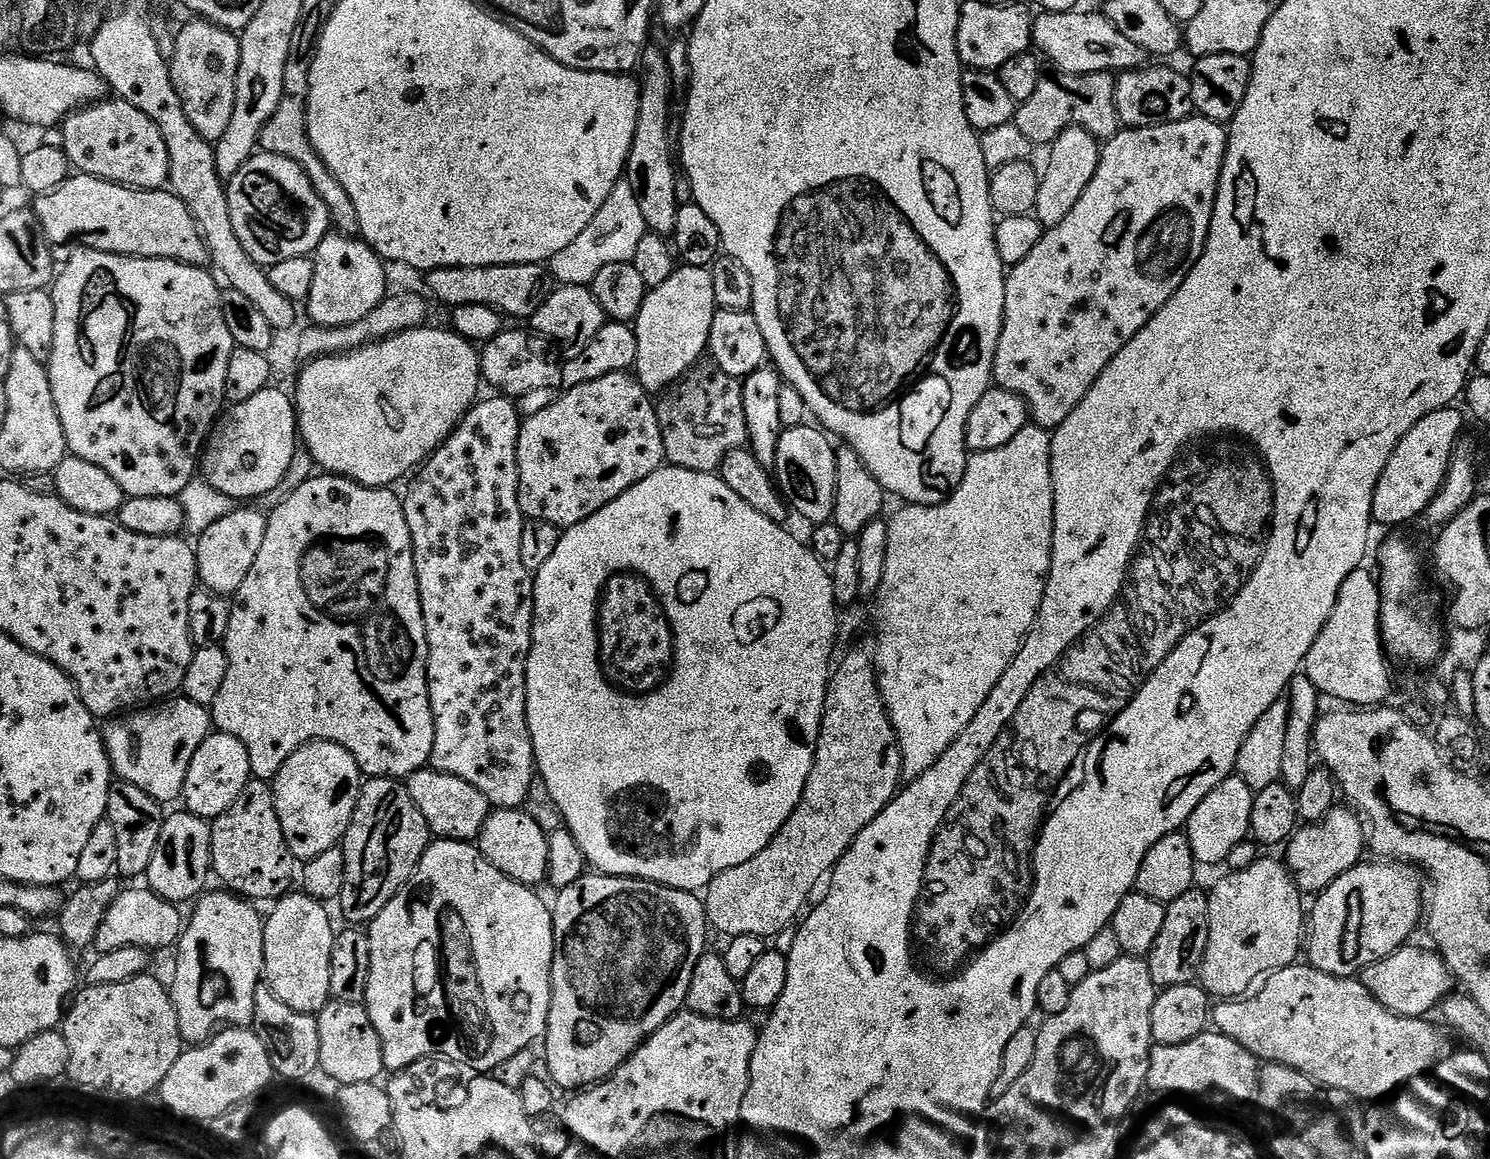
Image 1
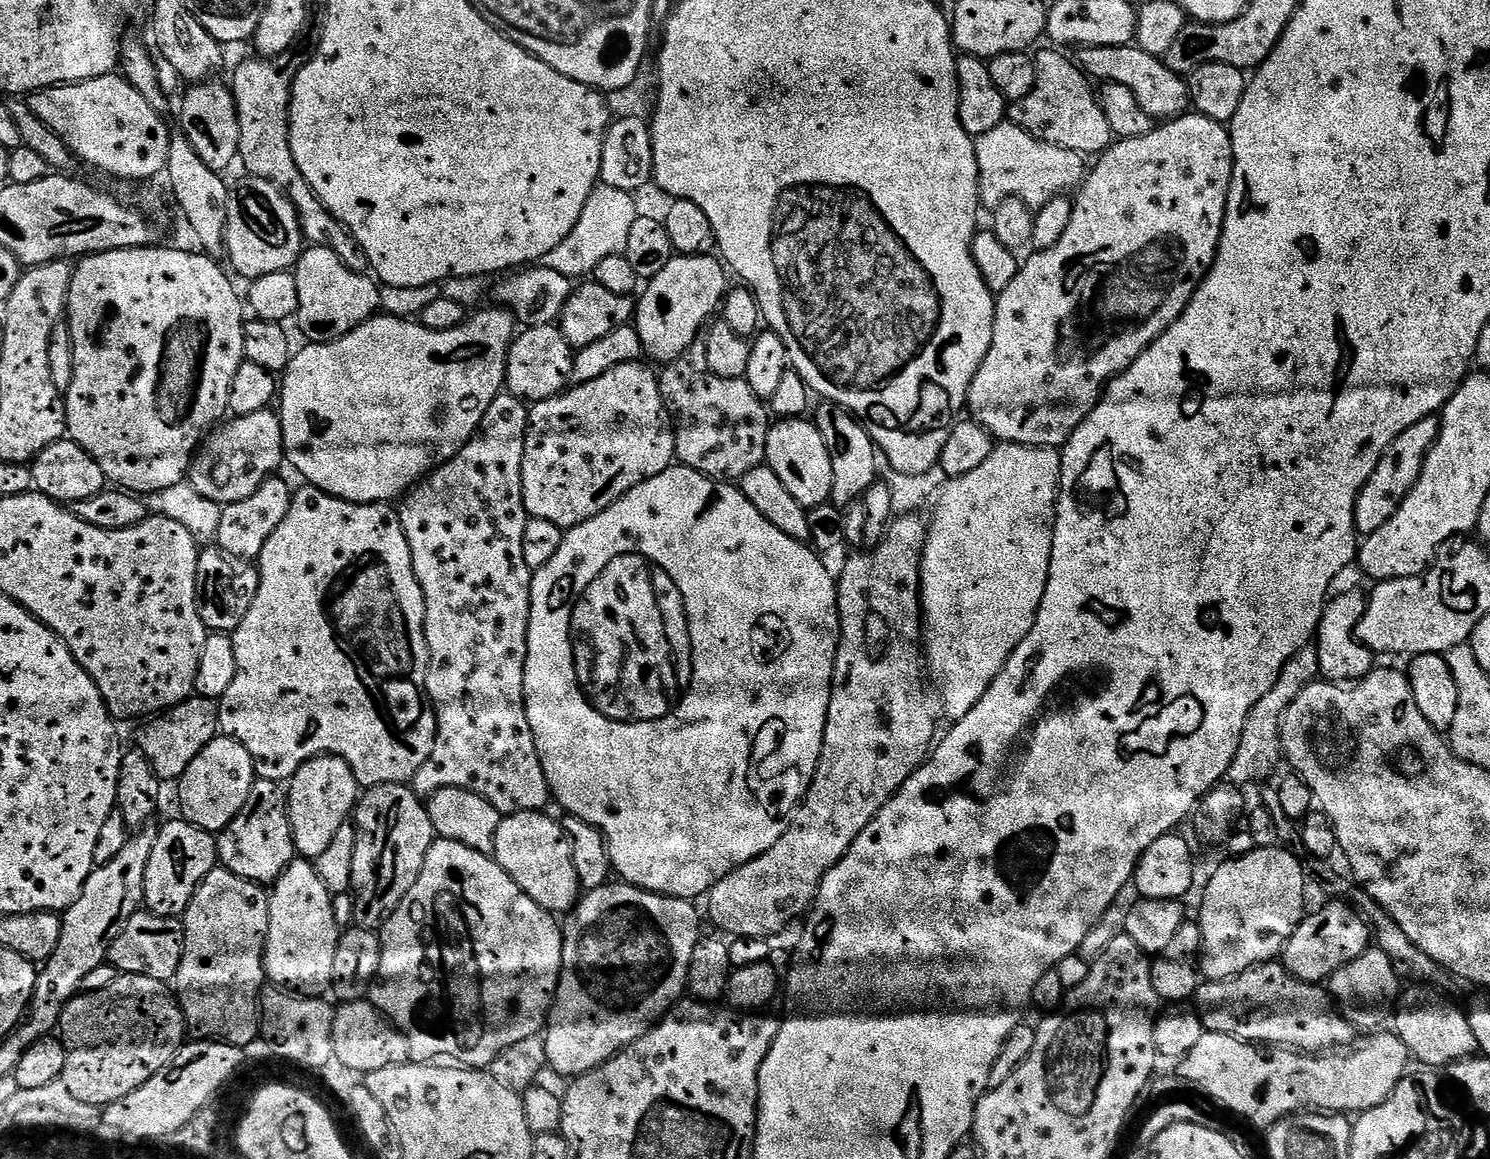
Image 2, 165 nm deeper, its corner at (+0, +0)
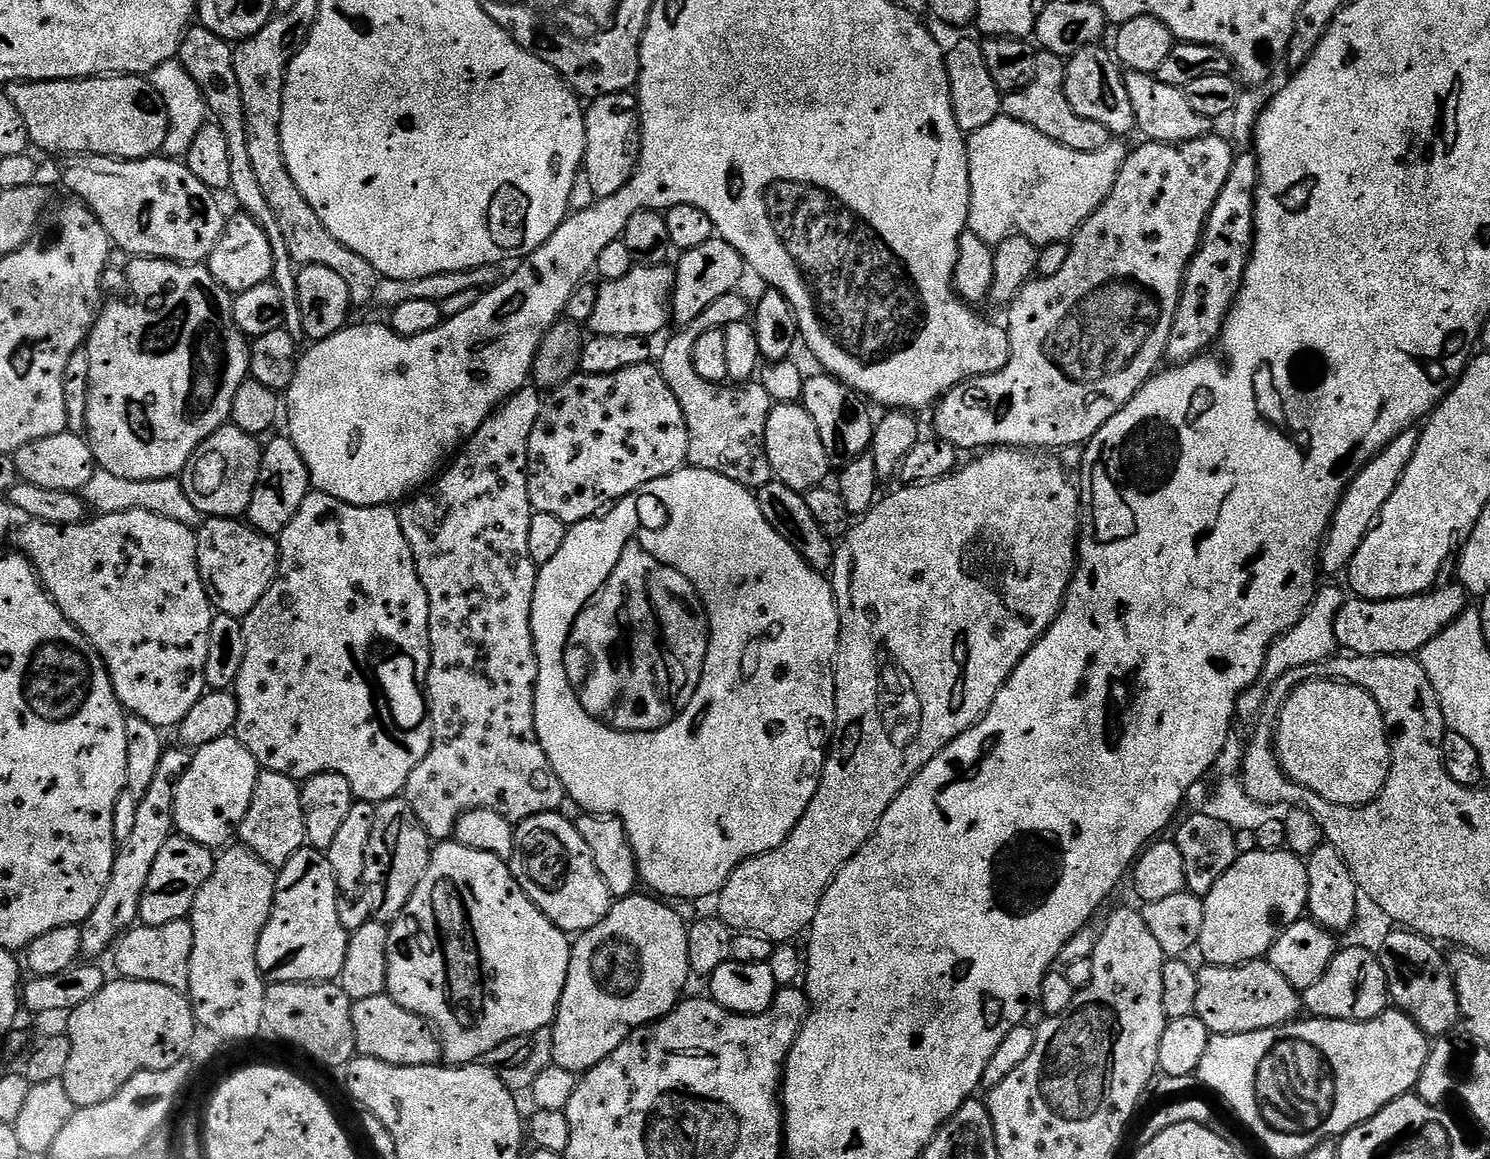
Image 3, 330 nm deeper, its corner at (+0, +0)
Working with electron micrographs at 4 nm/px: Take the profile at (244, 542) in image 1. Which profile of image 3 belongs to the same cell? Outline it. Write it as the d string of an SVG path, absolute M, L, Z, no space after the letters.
M287 435L275 436L271 437L273 440L269 444L263 445L258 482L246 513L247 523L256 531L273 538L279 537L290 518L298 514L310 491L310 477L306 462L302 462L302 454L298 454L294 442Z

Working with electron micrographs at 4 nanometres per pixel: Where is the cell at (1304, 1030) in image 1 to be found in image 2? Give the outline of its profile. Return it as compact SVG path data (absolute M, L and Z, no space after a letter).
M1269 962L1232 976L1229 980L1205 979L1196 989L1194 1011L1204 1024L1205 1032L1237 1036L1238 1039L1257 1046L1279 1046L1297 1052L1323 1054L1337 1046L1351 1045L1357 1039L1358 1032L1351 1019L1334 1007L1331 995L1325 989L1323 992L1322 989L1320 984L1308 984L1305 980L1294 978L1285 970L1283 963Z

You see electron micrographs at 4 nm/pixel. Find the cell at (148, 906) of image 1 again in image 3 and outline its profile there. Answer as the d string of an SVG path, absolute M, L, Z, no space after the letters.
M191 919L166 922L166 926L140 924L133 926L116 941L116 968L121 977L138 982L158 982L170 990L187 993L190 986L190 958L194 950L194 930Z

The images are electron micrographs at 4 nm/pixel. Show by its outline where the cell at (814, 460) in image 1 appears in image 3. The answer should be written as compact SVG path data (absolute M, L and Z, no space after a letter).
M799 403L776 404L770 410L770 418L766 422L766 454L770 458L773 477L796 492L808 493L827 481L824 479L828 476L830 461L826 446L822 446L822 438L818 438L818 426L814 426L814 418Z

